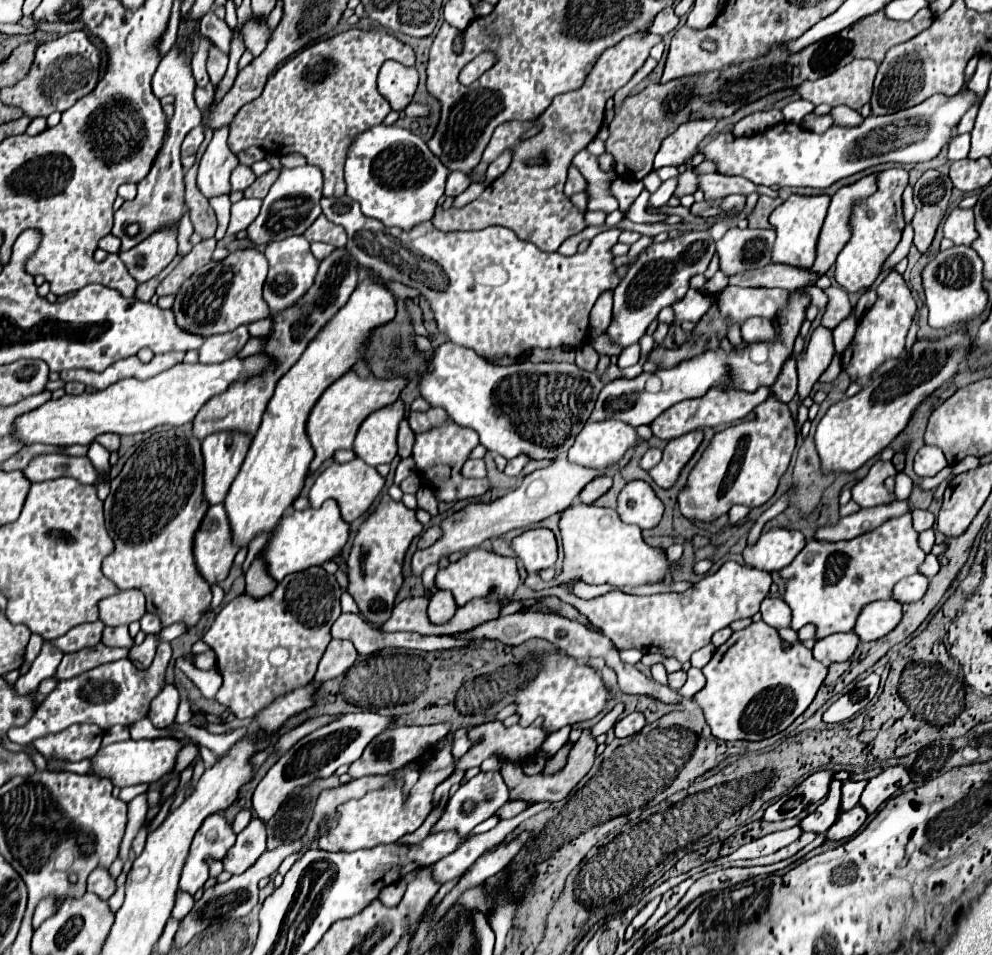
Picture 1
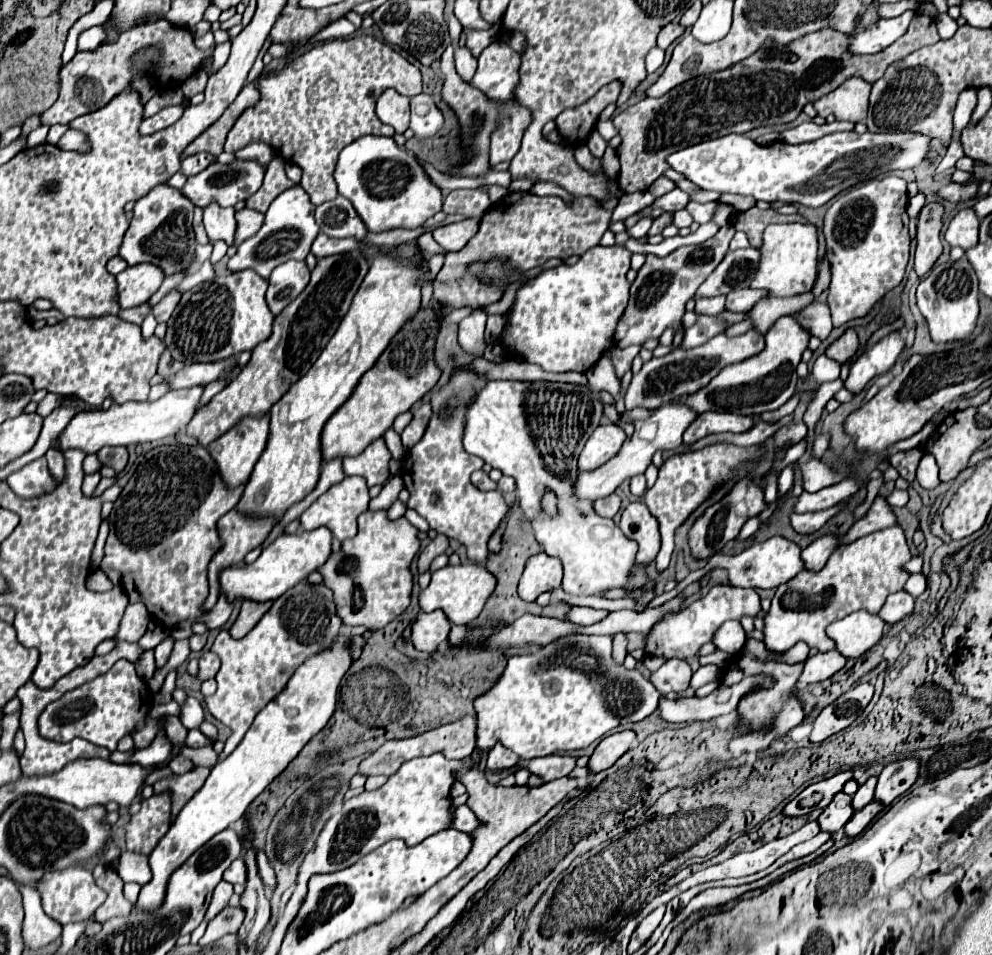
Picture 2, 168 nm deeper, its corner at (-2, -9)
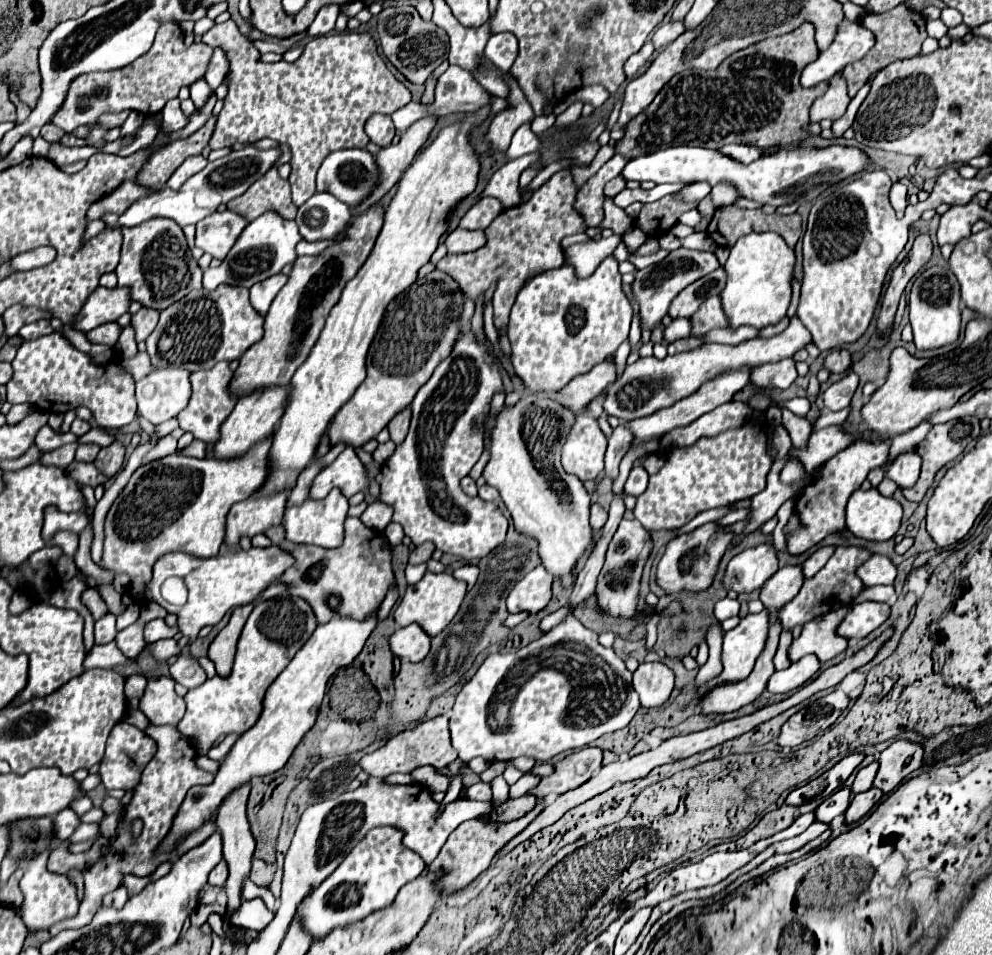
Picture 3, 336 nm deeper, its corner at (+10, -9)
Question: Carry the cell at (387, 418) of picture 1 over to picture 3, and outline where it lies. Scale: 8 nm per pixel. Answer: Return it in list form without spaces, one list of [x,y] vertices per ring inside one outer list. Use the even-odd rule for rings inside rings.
[[[347,447],[329,467],[325,467],[309,487],[309,499],[323,499],[333,487],[349,499],[351,495],[367,489],[365,465],[355,455],[353,447]]]

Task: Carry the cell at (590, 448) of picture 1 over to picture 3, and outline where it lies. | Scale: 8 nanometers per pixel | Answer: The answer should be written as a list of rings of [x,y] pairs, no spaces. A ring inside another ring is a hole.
[[[608,387],[591,401],[583,413],[575,417],[575,423],[561,451],[561,465],[565,473],[571,473],[581,481],[597,479],[597,475],[603,471],[607,437],[601,433],[597,419],[603,413],[602,404],[607,390]]]

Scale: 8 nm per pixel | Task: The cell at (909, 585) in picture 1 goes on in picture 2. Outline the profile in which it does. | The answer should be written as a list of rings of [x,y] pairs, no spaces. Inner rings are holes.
[[[899,591],[891,597],[887,597],[883,609],[879,611],[879,617],[885,621],[885,623],[897,623],[899,619],[911,615],[911,611],[915,609],[915,597],[909,595],[907,591]]]

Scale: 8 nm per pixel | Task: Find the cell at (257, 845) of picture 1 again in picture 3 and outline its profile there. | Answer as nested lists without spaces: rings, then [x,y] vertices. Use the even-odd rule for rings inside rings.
[[[221,861],[209,875],[209,885],[217,885],[217,887],[223,887],[227,881],[227,863]]]

